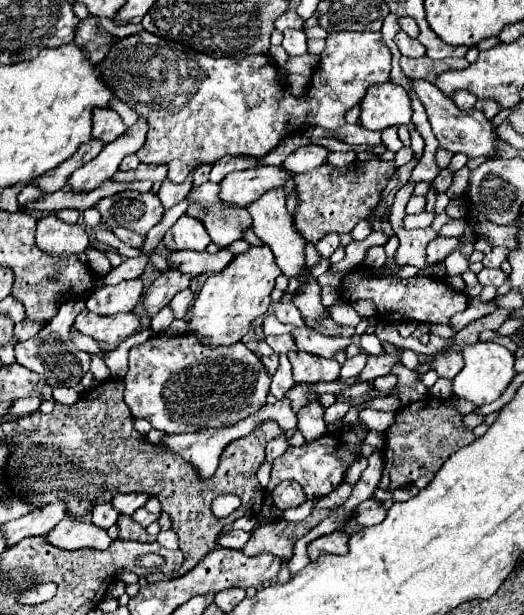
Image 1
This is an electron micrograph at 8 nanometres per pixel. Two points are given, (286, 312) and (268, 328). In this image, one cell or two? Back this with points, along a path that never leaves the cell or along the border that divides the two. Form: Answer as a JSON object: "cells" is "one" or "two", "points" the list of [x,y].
{"cells":"two","points":[[271,311],[275,313],[279,321],[292,325],[296,328]]}

